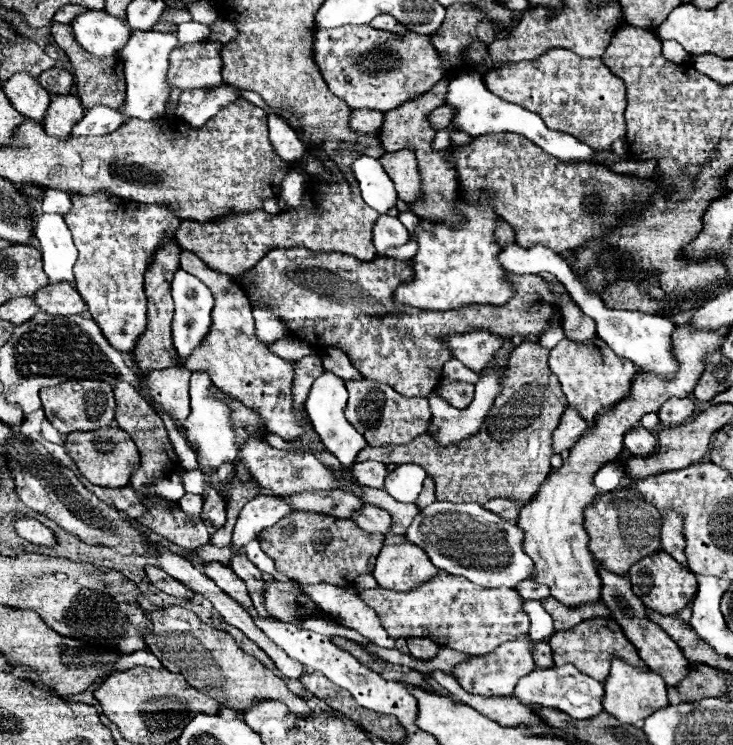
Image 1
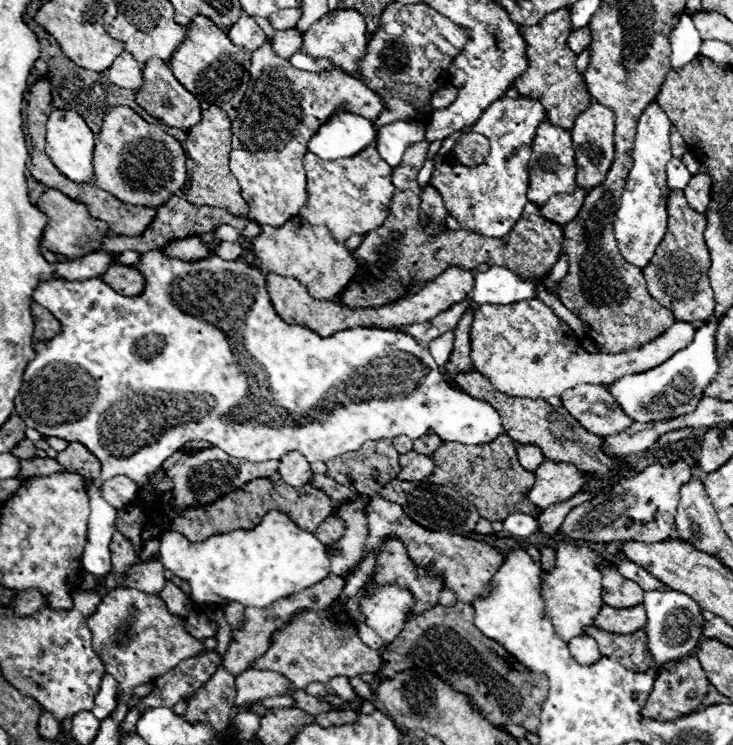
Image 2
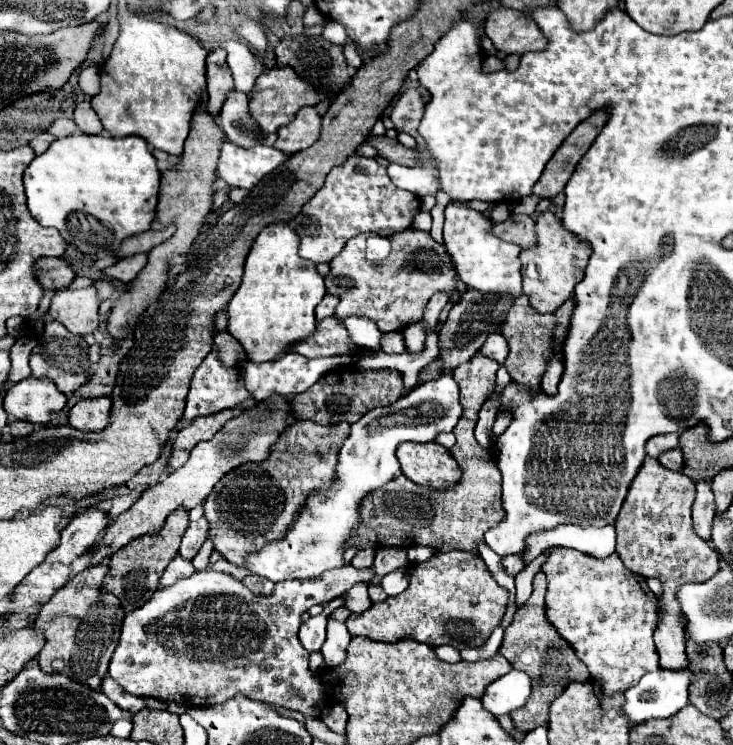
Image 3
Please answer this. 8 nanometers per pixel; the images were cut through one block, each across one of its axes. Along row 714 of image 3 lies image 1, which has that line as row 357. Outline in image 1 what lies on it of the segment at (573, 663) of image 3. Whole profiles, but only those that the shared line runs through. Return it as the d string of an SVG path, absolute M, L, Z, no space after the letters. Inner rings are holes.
M522 342L510 354L508 368L502 376L502 390L498 398L494 398L494 406L488 410L480 430L470 438L442 446L426 432L406 446L366 446L356 456L354 464L364 460L378 460L396 466L408 462L418 464L428 476L432 476L436 498L442 502L484 504L490 498L510 498L520 506L528 504L552 470L552 432L568 404L558 378L548 368L548 352L550 350L534 342Z

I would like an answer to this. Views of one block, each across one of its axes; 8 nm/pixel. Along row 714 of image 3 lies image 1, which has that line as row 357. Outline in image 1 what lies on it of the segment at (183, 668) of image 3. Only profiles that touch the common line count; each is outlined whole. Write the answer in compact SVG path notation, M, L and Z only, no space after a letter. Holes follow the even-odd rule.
M306 356L306 358L302 358L302 360L296 362L296 370L294 370L294 388L292 388L294 412L296 412L296 414L302 412L306 394L310 392L314 380L316 380L322 372L324 372L324 368L322 368L320 356Z

